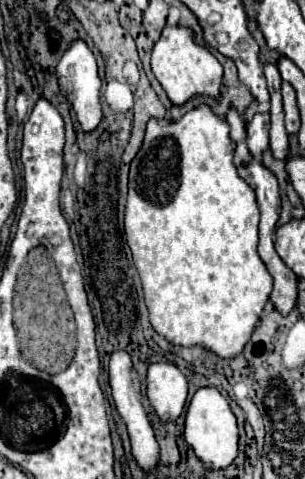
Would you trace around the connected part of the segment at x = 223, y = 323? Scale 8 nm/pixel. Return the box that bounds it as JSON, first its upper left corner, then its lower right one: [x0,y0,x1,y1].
[124,103,272,357]

